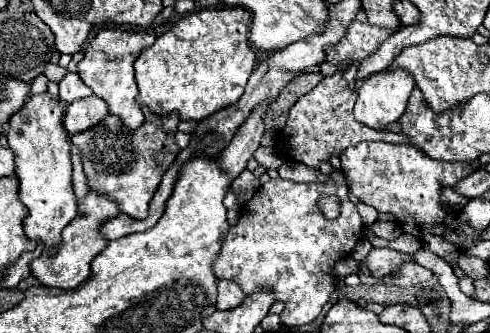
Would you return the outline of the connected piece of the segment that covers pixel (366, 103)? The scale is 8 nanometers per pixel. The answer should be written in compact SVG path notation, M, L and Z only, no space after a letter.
M404 68L370 74L362 82L362 86L358 88L358 100L356 100L356 106L354 106L356 120L370 126L370 128L376 128L376 130L382 130L382 126L386 126L390 122L396 122L404 114L406 104L408 104L408 96L414 90L414 86L416 84L414 84L412 74Z

